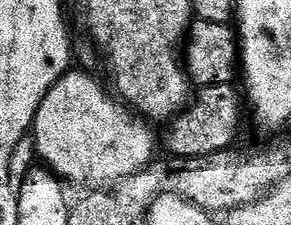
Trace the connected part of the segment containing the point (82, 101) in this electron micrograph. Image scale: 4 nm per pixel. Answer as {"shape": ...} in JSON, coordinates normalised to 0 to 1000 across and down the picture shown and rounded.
{"shape":[[[254,311],[203,347],[196,373],[182,373],[155,444],[141,444],[141,480],[127,480],[113,618],[120,613],[120,667],[134,680],[131,716],[220,813],[261,809],[271,827],[299,827],[285,836],[388,827],[419,791],[457,782],[515,729],[536,698],[540,613],[519,600],[519,578],[505,564],[515,556],[474,502],[454,498],[419,449],[392,431],[381,440],[340,387],[333,351]]]}

